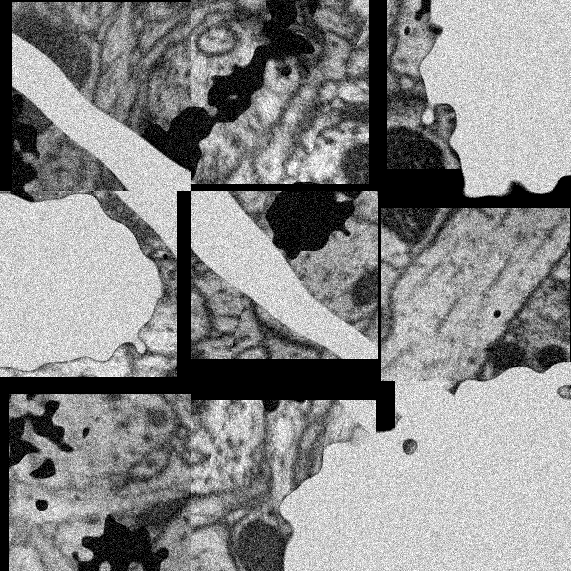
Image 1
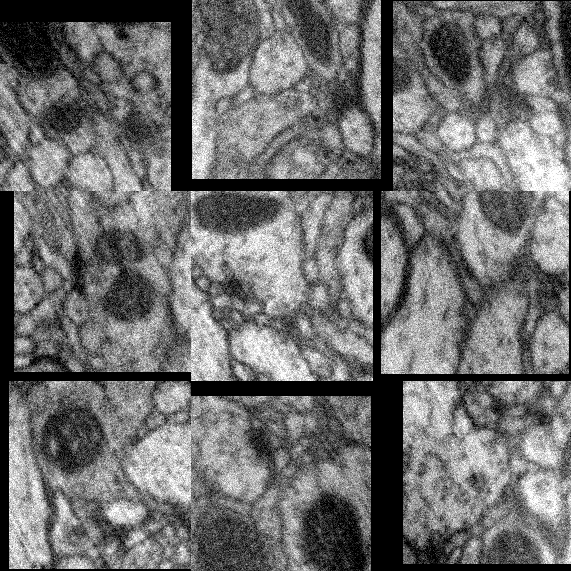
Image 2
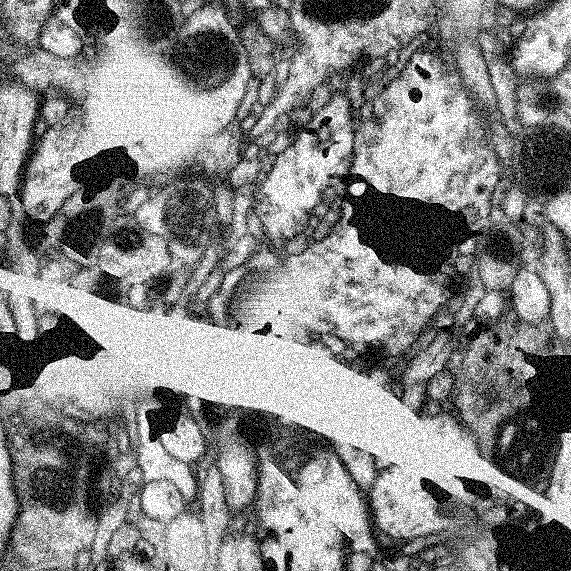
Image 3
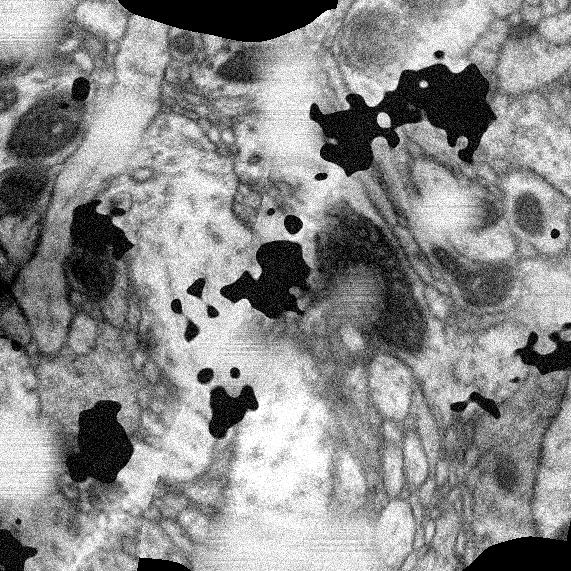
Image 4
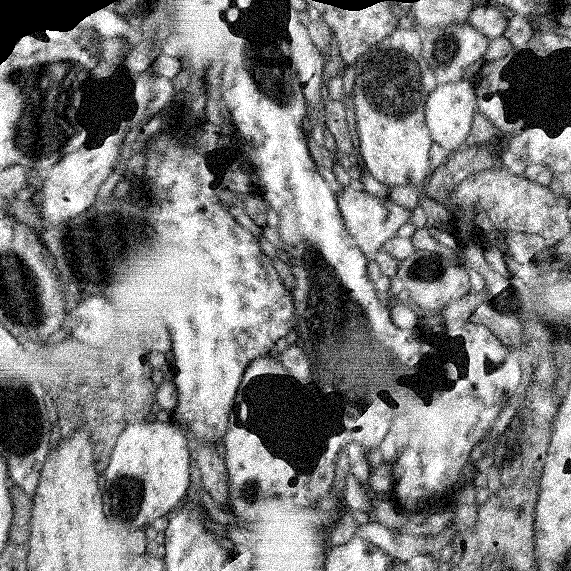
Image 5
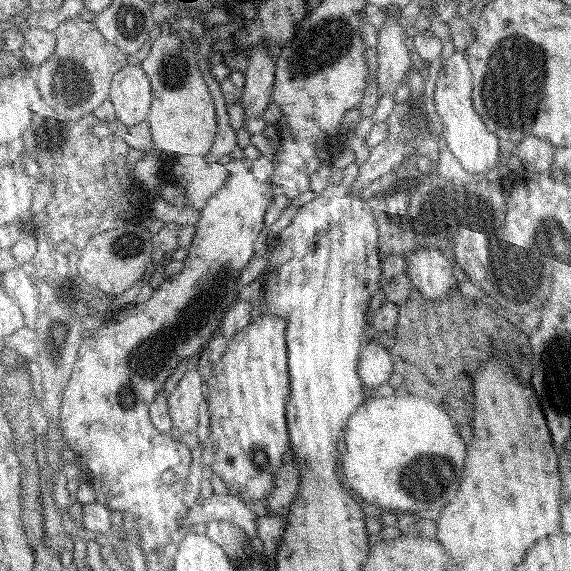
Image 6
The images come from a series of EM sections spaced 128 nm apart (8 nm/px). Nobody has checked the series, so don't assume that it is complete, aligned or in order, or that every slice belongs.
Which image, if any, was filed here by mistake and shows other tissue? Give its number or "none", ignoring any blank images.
1

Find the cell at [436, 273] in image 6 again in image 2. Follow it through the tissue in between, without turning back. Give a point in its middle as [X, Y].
[47, 162]

